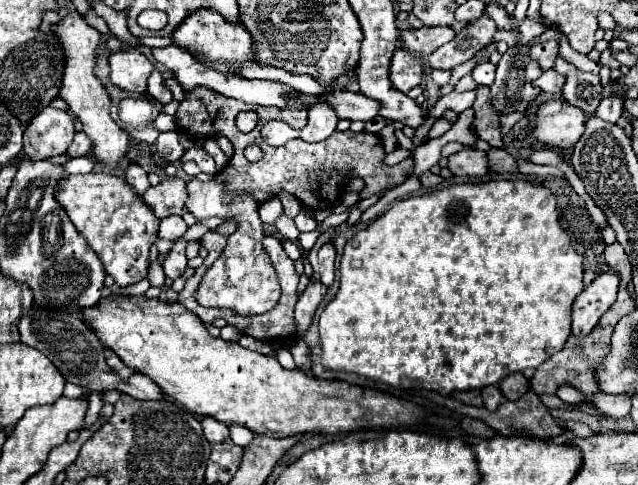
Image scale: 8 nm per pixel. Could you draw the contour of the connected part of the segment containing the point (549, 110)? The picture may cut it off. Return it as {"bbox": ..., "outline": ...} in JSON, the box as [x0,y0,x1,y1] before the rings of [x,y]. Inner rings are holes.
{"bbox":[531,98,583,150],"outline":[[[551,98],[537,108],[531,136],[541,144],[567,150],[579,140],[579,134],[583,134],[583,130],[583,110],[563,98]]]}

